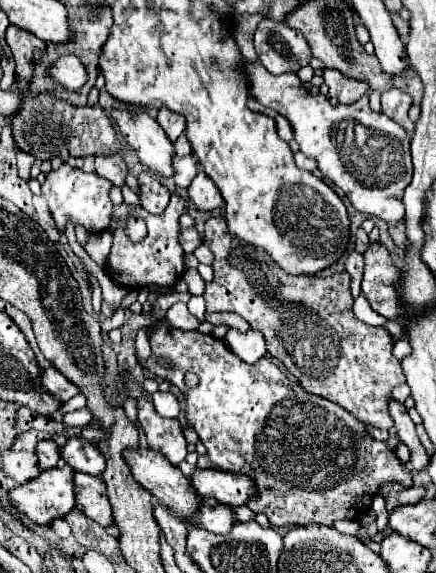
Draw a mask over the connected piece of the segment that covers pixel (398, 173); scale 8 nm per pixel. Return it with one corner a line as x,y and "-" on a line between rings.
260,62
246,64
246,74
250,78
250,94
290,120
300,150
318,160
320,172
342,188
358,212
378,216
388,226
396,226
404,218
402,190
410,184
412,162
410,138
400,124
372,112
368,96
360,98
354,106
332,106
322,94
310,96
296,74
270,76

